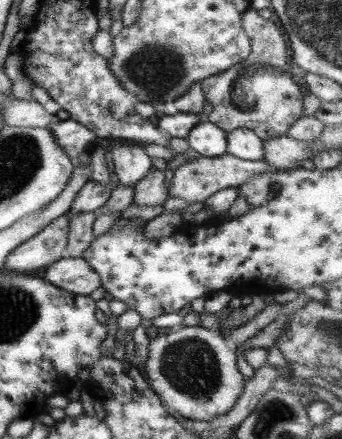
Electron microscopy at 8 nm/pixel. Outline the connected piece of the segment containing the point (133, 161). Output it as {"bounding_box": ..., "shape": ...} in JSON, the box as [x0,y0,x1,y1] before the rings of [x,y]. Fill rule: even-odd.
{"bounding_box":[107,143,150,186],"shape":[[[124,143],[107,148],[120,186],[132,186],[150,169],[150,158],[143,148]]]}

